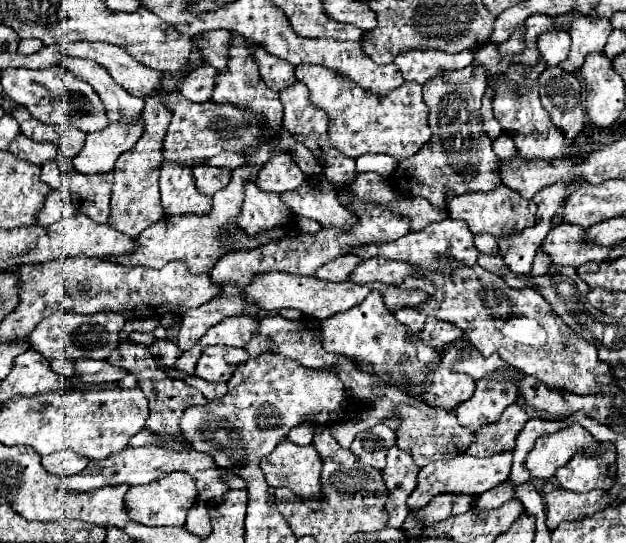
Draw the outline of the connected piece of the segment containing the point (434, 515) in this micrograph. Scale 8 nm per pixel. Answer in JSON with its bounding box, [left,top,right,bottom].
[412,495,454,525]

